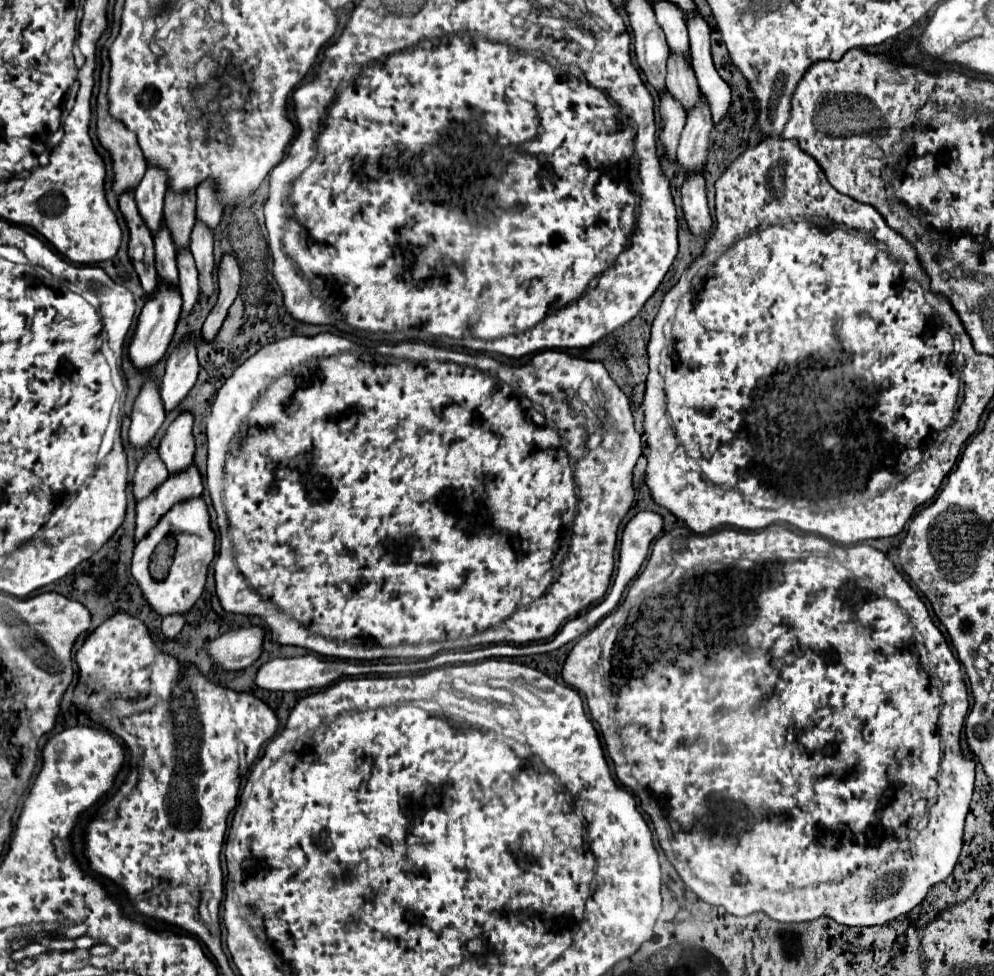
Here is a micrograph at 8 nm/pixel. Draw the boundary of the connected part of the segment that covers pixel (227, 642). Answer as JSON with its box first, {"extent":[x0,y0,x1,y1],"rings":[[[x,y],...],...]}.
{"extent":[206,626,266,670],"rings":[[[242,626],[218,636],[206,650],[214,664],[226,670],[242,670],[262,656],[264,638],[266,630],[262,626]]]}

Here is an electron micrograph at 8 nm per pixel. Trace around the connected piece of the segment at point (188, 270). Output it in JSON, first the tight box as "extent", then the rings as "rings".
{"extent":[176,248,198,312],"rings":[[[186,248],[186,252],[178,252],[176,262],[178,262],[178,272],[180,272],[178,288],[180,288],[180,294],[184,300],[182,312],[184,312],[184,308],[188,308],[188,312],[190,312],[198,298],[198,270],[196,270],[190,248]]]}

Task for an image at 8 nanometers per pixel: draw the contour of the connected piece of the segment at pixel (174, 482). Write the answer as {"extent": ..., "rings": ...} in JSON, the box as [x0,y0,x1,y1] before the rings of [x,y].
{"extent":[136,464,202,542],"rings":[[[190,464],[186,472],[178,472],[178,476],[168,476],[164,484],[136,504],[136,542],[172,508],[174,502],[200,496],[202,490],[202,476],[196,464]]]}

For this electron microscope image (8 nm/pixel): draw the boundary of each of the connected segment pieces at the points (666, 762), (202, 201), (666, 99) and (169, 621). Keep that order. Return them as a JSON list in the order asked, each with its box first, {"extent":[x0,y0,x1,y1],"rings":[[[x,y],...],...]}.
[{"extent":[562,522,976,926],"rings":[[[772,522],[772,526],[768,524],[766,526],[768,528],[762,528],[764,530],[760,530],[760,532],[740,532],[740,530],[724,528],[716,534],[686,532],[686,536],[684,536],[684,528],[674,528],[674,530],[666,532],[664,536],[660,536],[652,546],[652,554],[646,562],[646,568],[632,582],[622,606],[618,606],[618,610],[614,610],[610,616],[603,618],[596,628],[586,632],[580,638],[580,642],[572,648],[572,652],[568,654],[568,658],[564,662],[562,678],[574,690],[584,692],[592,718],[598,722],[602,736],[606,734],[606,738],[604,738],[606,750],[614,762],[618,780],[632,792],[640,794],[640,806],[642,806],[642,810],[646,810],[650,814],[662,850],[666,852],[672,866],[678,870],[682,882],[700,900],[704,900],[708,904],[724,906],[734,916],[748,916],[752,912],[764,912],[778,922],[806,922],[806,920],[814,920],[818,916],[830,916],[836,922],[842,922],[848,926],[886,924],[886,922],[898,918],[900,914],[910,912],[914,906],[918,906],[924,900],[926,892],[934,884],[946,880],[952,874],[958,854],[960,854],[960,848],[962,848],[964,818],[968,814],[968,806],[970,806],[972,792],[974,792],[974,768],[976,768],[976,762],[972,758],[964,756],[962,746],[960,746],[962,724],[964,724],[964,716],[968,712],[968,694],[966,694],[966,684],[964,684],[964,676],[962,676],[962,666],[950,652],[944,634],[932,622],[920,596],[912,590],[912,586],[904,580],[904,576],[896,570],[896,566],[880,550],[876,550],[870,545],[870,540],[858,544],[838,544],[838,542],[818,534],[806,534],[806,532],[796,534],[778,524],[786,524],[786,522]]]},{"extent":[196,180,222,230],"rings":[[[206,180],[202,188],[198,188],[198,206],[196,206],[196,218],[208,224],[212,230],[220,222],[222,216],[222,204],[218,204],[218,192],[214,192],[214,184]]]},{"extent":[660,90,686,160],"rings":[[[668,90],[660,92],[660,118],[662,118],[662,130],[660,130],[660,140],[666,148],[666,154],[674,160],[676,158],[676,146],[680,132],[686,122],[686,112],[674,96],[668,94]]]},{"extent":[162,614,184,638],"rings":[[[178,614],[164,616],[164,620],[162,620],[162,632],[168,638],[174,638],[182,630],[182,626],[184,626],[184,616],[178,616]]]}]

